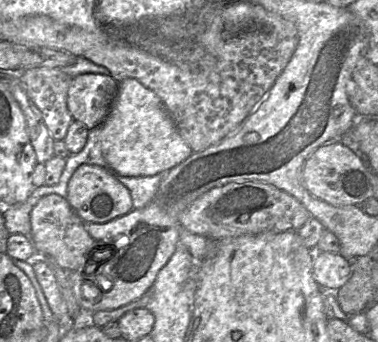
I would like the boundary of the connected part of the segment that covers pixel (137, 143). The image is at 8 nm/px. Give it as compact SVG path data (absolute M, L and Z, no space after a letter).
M136 79L117 82L115 98L100 126L100 146L111 168L127 177L168 172L193 153L159 97Z

